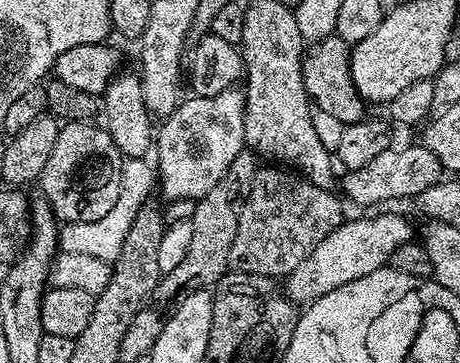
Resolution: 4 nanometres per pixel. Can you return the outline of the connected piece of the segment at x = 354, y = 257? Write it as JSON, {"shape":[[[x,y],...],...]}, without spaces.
{"shape":[[[372,215],[369,219],[352,219],[341,223],[334,233],[330,233],[311,251],[287,276],[286,294],[293,303],[307,305],[318,297],[338,289],[338,285],[346,285],[350,281],[358,281],[358,277],[366,277],[366,273],[374,273],[385,266],[388,259],[412,235],[412,227],[400,215]]]}

